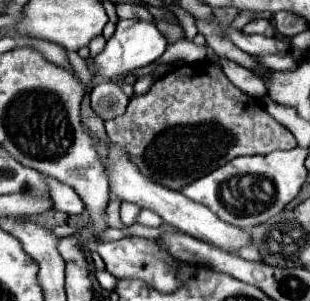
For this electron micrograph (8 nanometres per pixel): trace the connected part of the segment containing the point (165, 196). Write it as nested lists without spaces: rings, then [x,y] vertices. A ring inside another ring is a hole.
[[[97,143],[97,151],[101,155],[101,161],[105,163],[107,167],[107,175],[109,175],[109,181],[111,181],[111,191],[113,195],[117,195],[121,201],[129,201],[129,203],[135,203],[143,209],[151,209],[155,211],[159,217],[163,217],[165,223],[177,227],[179,231],[191,235],[191,237],[197,237],[205,243],[211,243],[211,245],[217,245],[225,251],[235,251],[243,245],[249,245],[251,243],[251,237],[249,233],[245,233],[243,229],[239,227],[233,227],[225,221],[221,221],[217,215],[213,215],[209,209],[205,209],[205,205],[199,205],[191,199],[187,199],[183,193],[179,191],[171,191],[171,189],[165,189],[153,181],[149,181],[147,177],[143,177],[141,173],[137,173],[137,167],[129,161],[129,157],[125,157],[125,153],[121,149],[117,149],[117,145],[109,143],[107,147]]]

